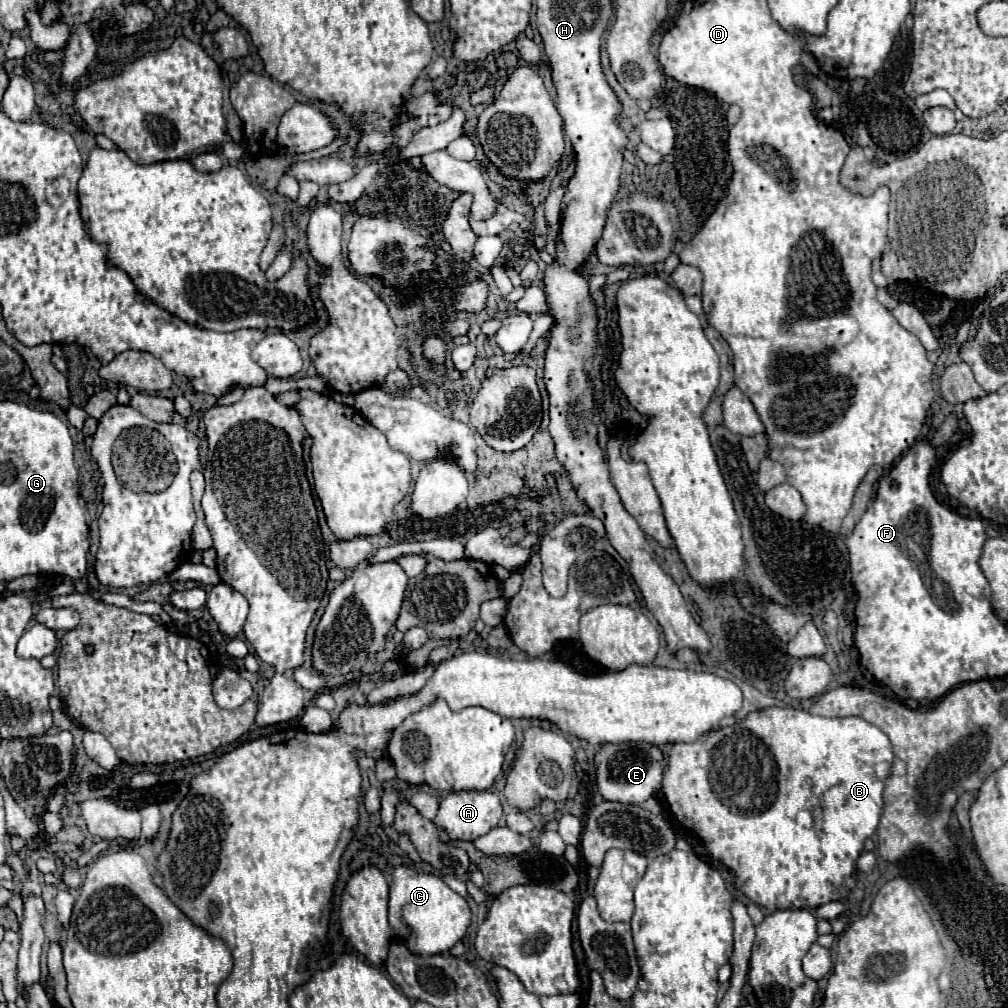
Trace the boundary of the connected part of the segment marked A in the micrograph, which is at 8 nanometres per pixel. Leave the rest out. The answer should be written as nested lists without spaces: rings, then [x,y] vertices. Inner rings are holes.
[[[460,791],[450,793],[440,801],[438,815],[434,823],[448,833],[450,839],[462,839],[462,841],[474,841],[482,833],[488,833],[492,827],[496,827],[500,821],[500,799],[492,791]]]

